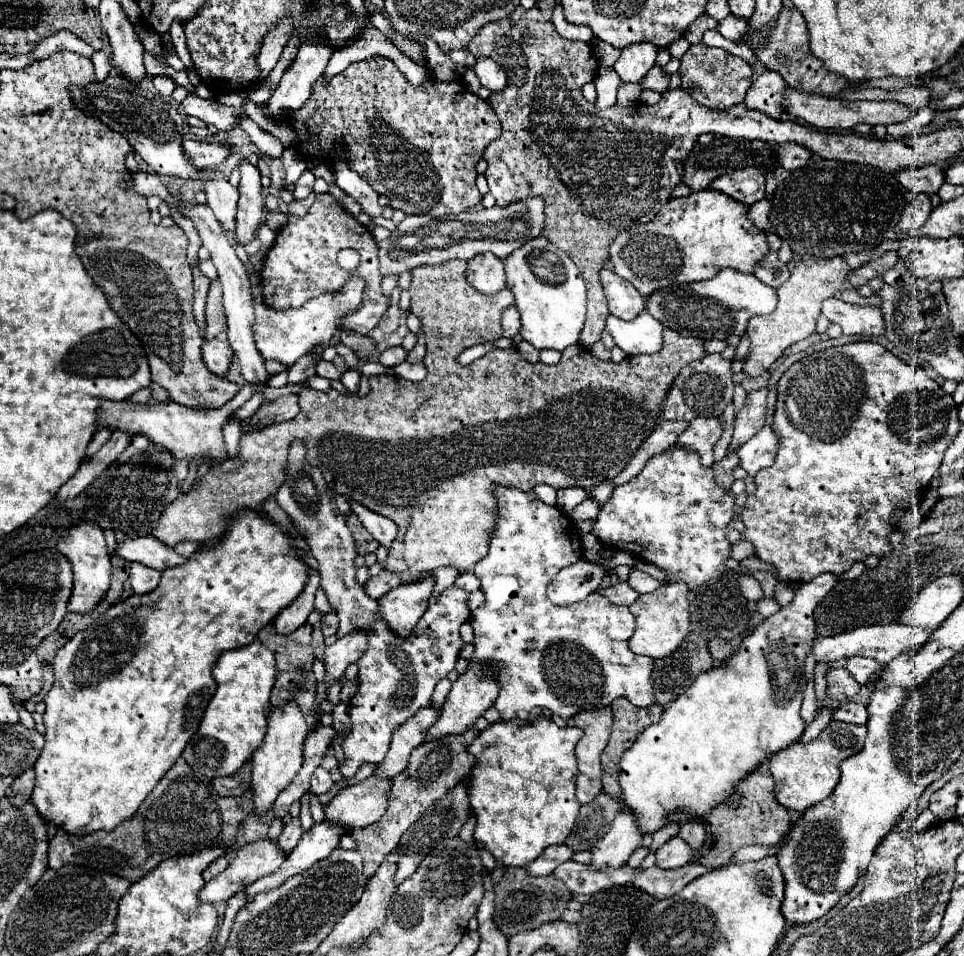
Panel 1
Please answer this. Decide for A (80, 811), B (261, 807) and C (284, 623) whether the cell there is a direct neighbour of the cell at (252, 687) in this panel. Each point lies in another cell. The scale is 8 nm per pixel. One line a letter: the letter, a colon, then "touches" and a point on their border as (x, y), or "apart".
A: touches (214, 692)
B: touches (264, 734)
C: apart

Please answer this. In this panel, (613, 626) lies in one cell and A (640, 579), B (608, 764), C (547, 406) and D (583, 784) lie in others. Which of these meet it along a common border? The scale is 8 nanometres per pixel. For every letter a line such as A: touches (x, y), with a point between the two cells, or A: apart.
A: apart
B: touches (632, 703)
C: touches (496, 514)
D: touches (591, 710)

